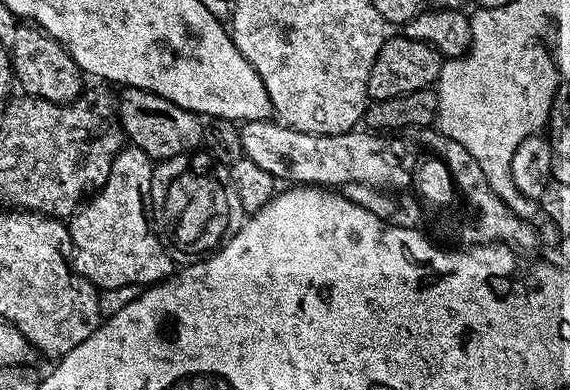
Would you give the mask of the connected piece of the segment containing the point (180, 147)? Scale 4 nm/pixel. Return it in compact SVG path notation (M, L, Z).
M128 87L121 93L123 95L119 94L117 100L123 136L133 146L148 153L151 160L161 161L177 155L189 155L201 144L203 120L194 112L139 87Z

